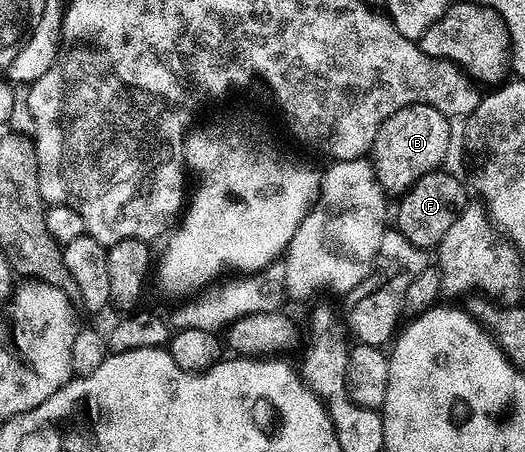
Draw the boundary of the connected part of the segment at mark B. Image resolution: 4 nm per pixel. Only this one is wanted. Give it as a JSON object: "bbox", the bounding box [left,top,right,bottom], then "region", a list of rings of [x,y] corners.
{"bbox":[368,105,452,195],"region":[[[409,105],[392,115],[388,115],[388,119],[384,119],[384,123],[379,125],[374,144],[368,150],[374,175],[382,188],[382,192],[387,195],[393,195],[393,193],[401,195],[406,190],[411,189],[421,177],[435,172],[441,166],[438,164],[445,159],[446,152],[450,149],[450,125],[452,125],[451,118],[436,111],[436,107],[428,107],[427,105]]]}

